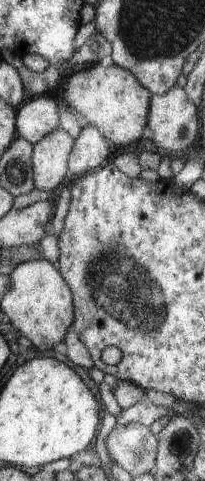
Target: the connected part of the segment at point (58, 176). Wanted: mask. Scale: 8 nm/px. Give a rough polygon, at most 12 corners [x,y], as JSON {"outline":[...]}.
{"outline":[[59,127],[33,145],[34,187],[67,181],[74,138]]}

